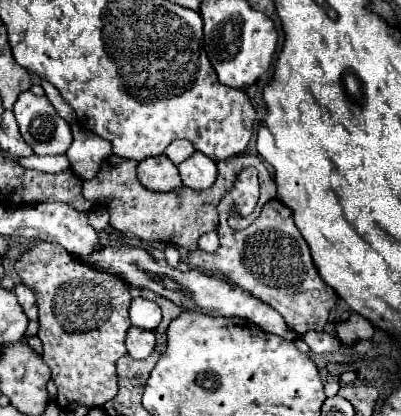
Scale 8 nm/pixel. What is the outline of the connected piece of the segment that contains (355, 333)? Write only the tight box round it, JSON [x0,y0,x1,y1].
[336,316,374,344]

